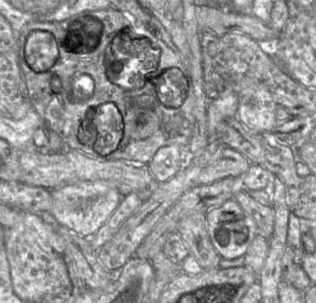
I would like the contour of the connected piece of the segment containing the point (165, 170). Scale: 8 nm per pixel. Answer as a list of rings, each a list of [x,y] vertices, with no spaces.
[[[178,145],[164,146],[158,149],[147,166],[155,179],[161,183],[175,176],[188,156],[190,155],[186,148]]]

